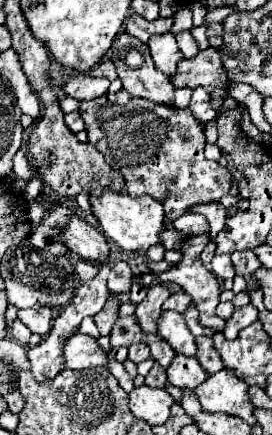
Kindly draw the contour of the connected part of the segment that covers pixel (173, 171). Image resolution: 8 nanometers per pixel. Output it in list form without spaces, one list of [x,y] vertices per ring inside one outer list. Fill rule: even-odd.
[[[124,89],[118,93],[104,93],[92,101],[84,101],[80,105],[80,115],[86,123],[88,141],[104,155],[106,163],[120,171],[126,181],[128,195],[150,195],[164,205],[164,213],[168,221],[178,219],[180,215],[188,213],[190,207],[210,201],[220,201],[224,195],[230,195],[232,189],[232,173],[228,167],[220,167],[218,161],[210,161],[204,157],[206,137],[204,137],[204,123],[196,121],[190,109],[170,107],[170,105],[156,105],[154,101],[140,99],[128,95]]]

